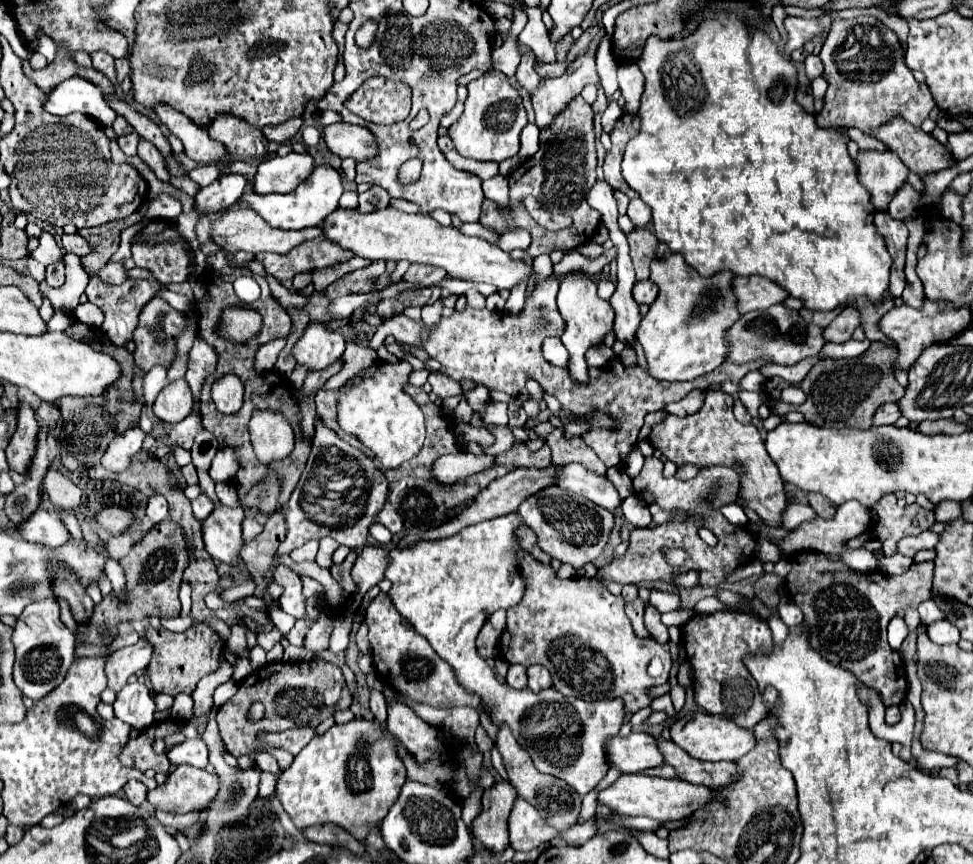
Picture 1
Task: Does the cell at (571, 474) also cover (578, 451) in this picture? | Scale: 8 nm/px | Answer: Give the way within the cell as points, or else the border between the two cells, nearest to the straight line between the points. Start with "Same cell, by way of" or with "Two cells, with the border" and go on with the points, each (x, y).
Two cells, with the border (557, 468), (559, 466), (579, 463), (580, 465), (586, 466), (587, 470), (593, 470), (594, 473), (601, 474), (601, 476), (606, 476)

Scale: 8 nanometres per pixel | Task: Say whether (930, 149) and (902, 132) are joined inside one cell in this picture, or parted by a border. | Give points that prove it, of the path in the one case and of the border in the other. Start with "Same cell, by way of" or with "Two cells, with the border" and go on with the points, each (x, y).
Same cell, by way of (930, 148)

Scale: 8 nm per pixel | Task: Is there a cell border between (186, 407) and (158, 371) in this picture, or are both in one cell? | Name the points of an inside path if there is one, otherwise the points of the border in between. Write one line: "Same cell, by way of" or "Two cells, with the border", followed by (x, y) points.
Two cells, with the border (152, 415), (151, 410), (153, 402), (156, 400), (158, 393), (169, 382)

